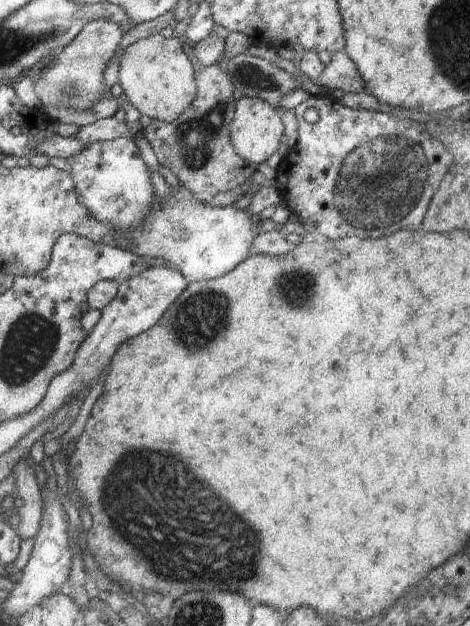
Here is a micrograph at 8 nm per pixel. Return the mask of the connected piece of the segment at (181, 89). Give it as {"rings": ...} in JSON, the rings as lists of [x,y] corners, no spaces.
{"rings":[[[154,34],[138,40],[127,48],[119,64],[119,82],[123,97],[127,97],[142,116],[175,122],[197,98],[199,86],[196,83],[194,70],[197,65],[182,50],[182,42],[174,37],[164,38],[162,34]]]}

